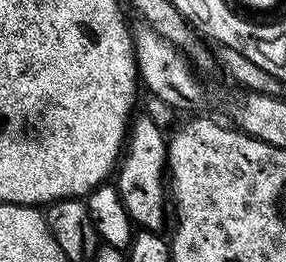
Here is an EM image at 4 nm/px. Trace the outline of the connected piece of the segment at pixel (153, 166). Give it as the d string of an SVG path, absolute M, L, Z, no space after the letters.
M138 117L131 121L124 153L116 167L116 187L133 225L158 232L163 229L161 226L165 224L166 218L168 222L168 138L164 130L148 117Z

